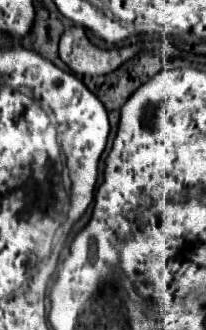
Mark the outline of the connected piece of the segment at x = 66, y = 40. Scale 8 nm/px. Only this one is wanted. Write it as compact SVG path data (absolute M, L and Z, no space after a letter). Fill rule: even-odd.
M71 28L61 36L59 56L61 60L81 76L107 76L117 70L121 64L131 60L139 52L139 46L99 50L95 48L83 28Z

